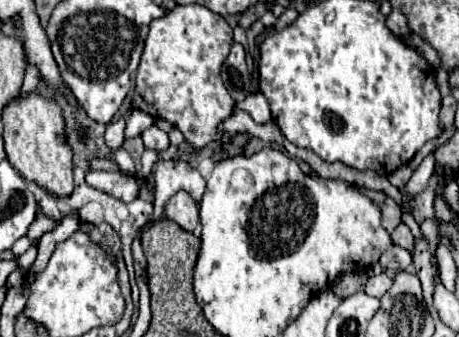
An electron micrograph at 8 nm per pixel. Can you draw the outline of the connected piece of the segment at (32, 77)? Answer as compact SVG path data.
M28 66L28 68L26 68L26 76L24 76L24 84L22 84L22 92L20 92L20 94L22 94L22 96L30 94L30 92L38 86L38 82L40 82L38 78L40 78L40 76L38 76L38 70L36 70L34 66Z

